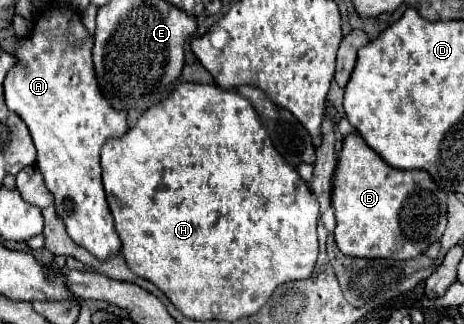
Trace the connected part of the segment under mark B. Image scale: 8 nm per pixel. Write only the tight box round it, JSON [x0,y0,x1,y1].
[332,133,446,261]

